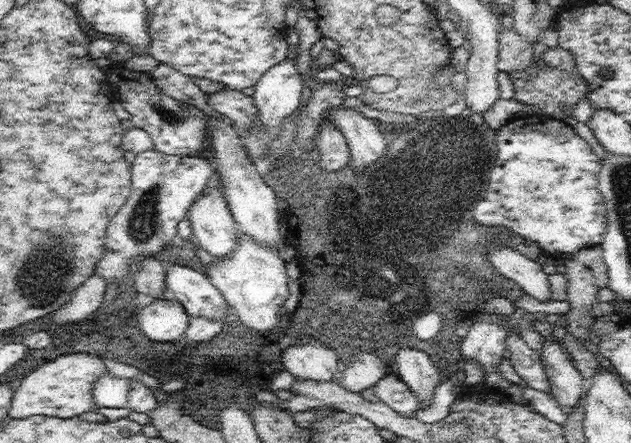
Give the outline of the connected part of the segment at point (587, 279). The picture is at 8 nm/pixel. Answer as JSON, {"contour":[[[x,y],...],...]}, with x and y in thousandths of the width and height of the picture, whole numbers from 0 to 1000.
{"contour":[[[951,555],[918,562],[906,576],[894,576],[889,585],[897,600],[899,679],[905,686],[906,700],[895,709],[900,747],[918,770],[932,770],[932,749],[946,718],[938,709],[938,686],[948,682],[945,664],[949,652],[959,648],[962,630],[962,605],[956,589],[956,567]]]}

